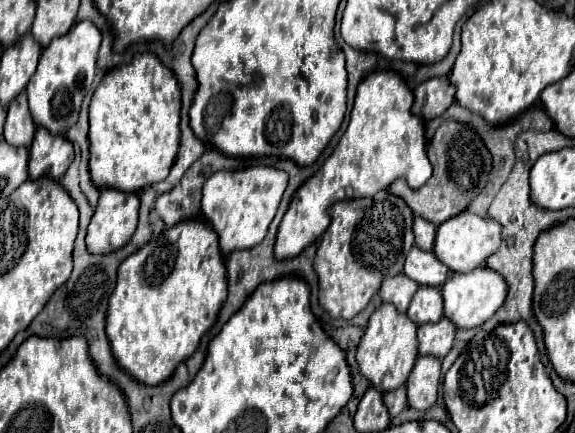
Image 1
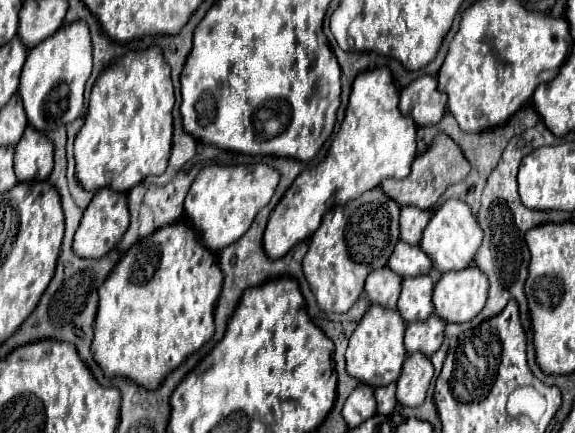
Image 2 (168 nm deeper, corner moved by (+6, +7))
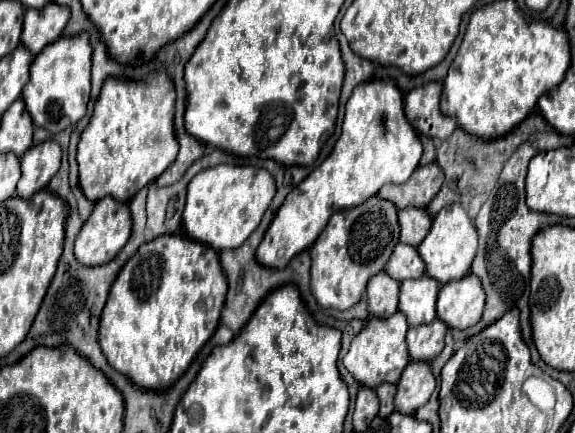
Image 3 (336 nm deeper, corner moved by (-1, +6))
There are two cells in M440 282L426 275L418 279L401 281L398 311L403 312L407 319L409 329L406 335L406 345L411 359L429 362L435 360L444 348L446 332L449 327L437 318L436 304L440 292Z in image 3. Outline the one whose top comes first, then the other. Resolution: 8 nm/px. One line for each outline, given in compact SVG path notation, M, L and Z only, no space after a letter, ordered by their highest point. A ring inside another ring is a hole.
M426 275L401 281L398 311L403 312L409 327L429 324L437 317L436 304L440 282Z
M436 317L429 324L409 327L406 345L411 359L429 362L435 360L444 348L446 332L449 327Z

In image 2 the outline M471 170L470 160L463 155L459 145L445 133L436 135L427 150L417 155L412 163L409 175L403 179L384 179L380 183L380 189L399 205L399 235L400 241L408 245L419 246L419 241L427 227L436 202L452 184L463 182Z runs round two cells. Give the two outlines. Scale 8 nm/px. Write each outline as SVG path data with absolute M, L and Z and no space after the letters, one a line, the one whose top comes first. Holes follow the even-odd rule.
M445 133L436 135L427 150L417 155L412 163L409 175L403 179L384 179L380 189L393 199L399 207L414 206L418 209L433 210L441 195L452 184L463 182L471 170L470 160L463 155L459 145Z
M403 206L400 209L400 241L408 245L419 246L419 241L432 217L433 210L418 209L414 206Z

